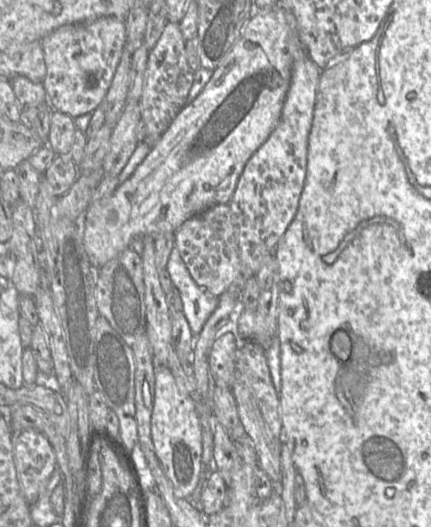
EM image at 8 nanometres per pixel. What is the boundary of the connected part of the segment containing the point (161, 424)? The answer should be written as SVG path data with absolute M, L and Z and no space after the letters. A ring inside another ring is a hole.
M167 365L154 367L155 386L150 420L155 455L175 493L188 498L197 486L201 471L202 434L195 403L184 386L179 386Z

